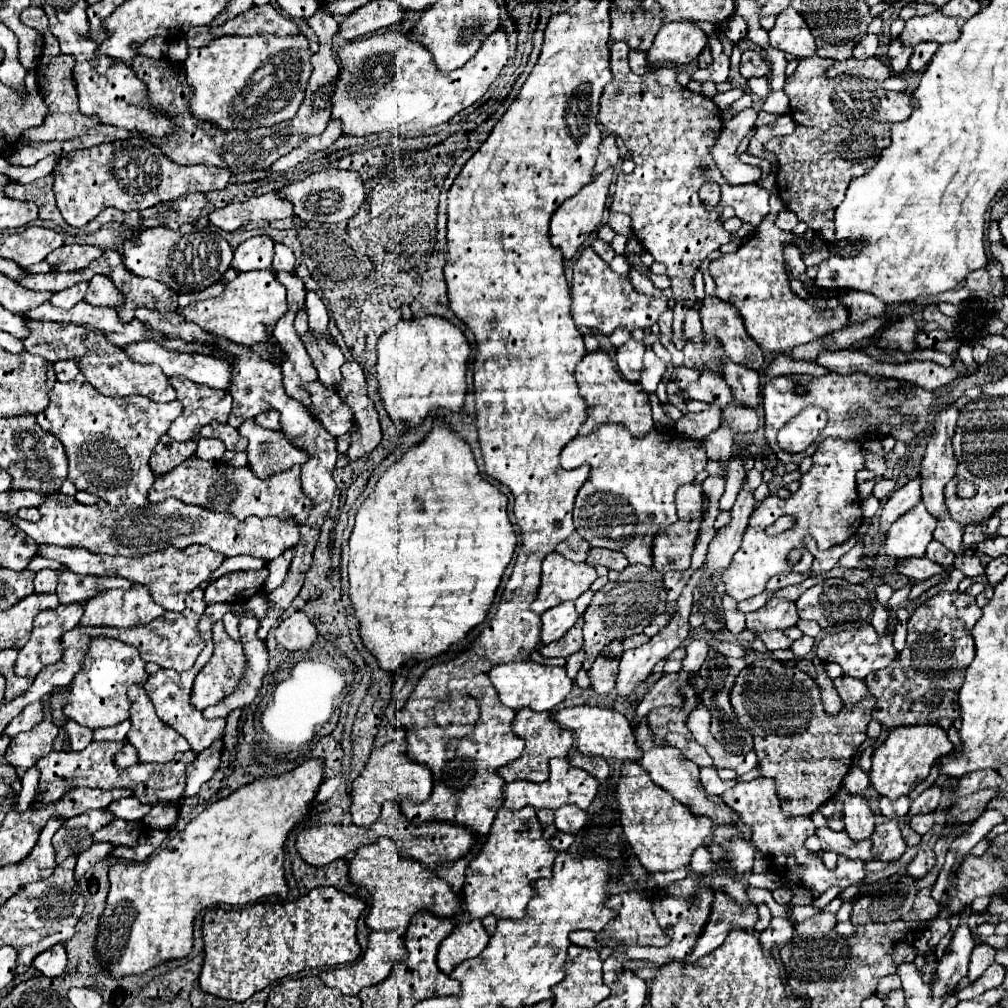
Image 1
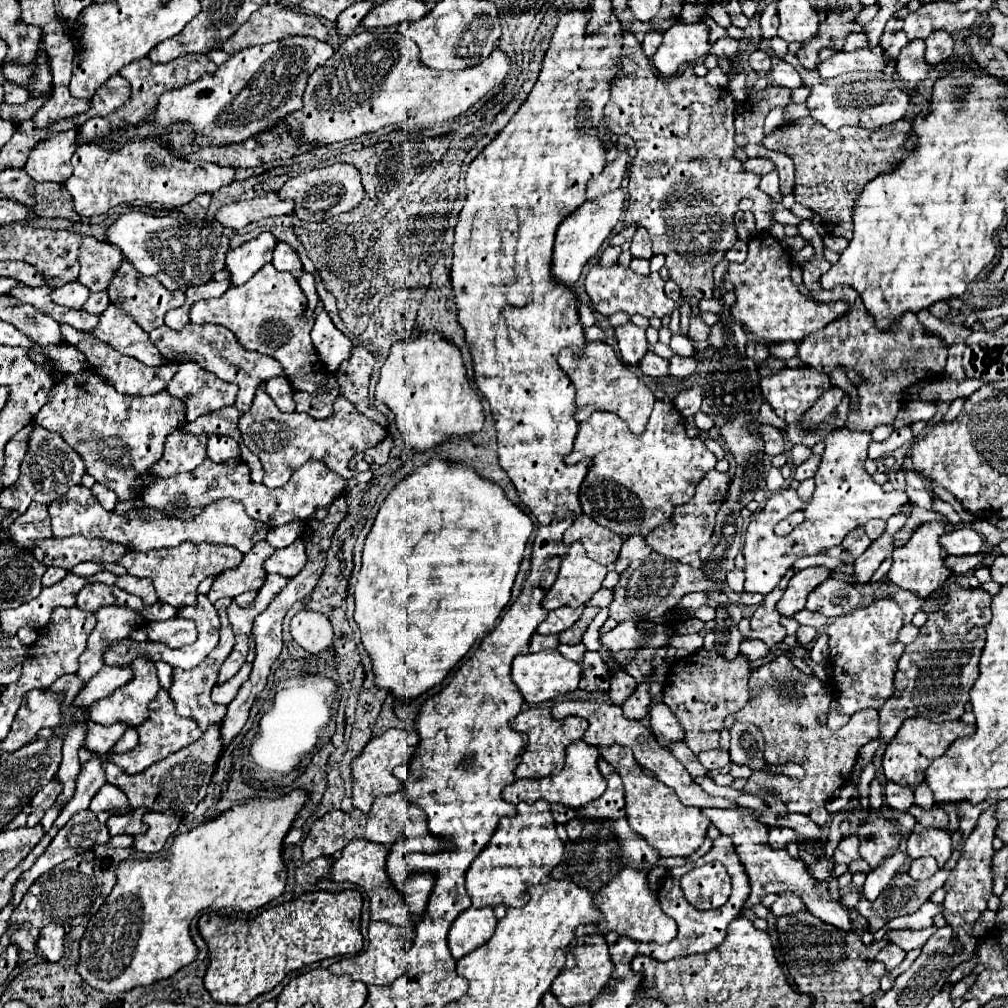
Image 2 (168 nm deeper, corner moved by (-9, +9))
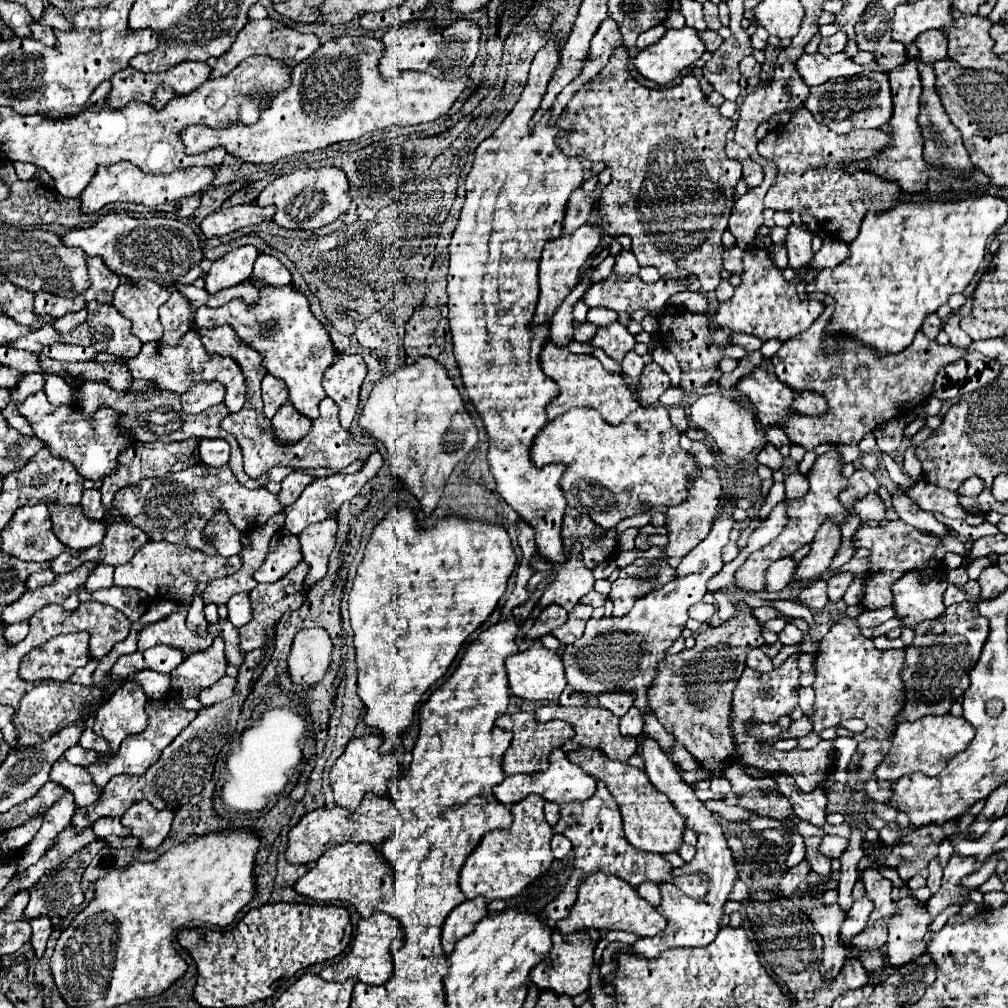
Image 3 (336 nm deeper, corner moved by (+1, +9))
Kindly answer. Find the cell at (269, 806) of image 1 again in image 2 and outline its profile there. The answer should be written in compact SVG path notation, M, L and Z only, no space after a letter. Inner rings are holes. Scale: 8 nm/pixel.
M297 789L279 799L251 799L245 805L233 805L221 817L203 823L189 833L175 837L165 857L123 861L117 867L117 883L105 905L89 919L85 935L79 945L77 973L81 979L103 993L123 993L135 987L147 987L157 981L173 977L181 967L197 959L197 947L191 941L189 925L197 913L233 909L251 913L277 899L287 881L287 869L281 857L283 837L299 809L305 805L307 793Z

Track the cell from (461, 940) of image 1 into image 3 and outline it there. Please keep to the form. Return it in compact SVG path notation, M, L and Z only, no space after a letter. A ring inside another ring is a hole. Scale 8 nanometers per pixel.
M483 897L471 899L461 903L449 917L445 919L443 933L441 933L441 945L445 955L451 955L455 949L455 943L467 935L471 935L477 927L477 923L487 915L487 901Z

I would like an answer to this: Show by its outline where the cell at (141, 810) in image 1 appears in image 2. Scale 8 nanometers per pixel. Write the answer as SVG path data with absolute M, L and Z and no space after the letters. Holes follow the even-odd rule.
M105 783L99 793L91 799L91 805L89 809L93 813L99 813L99 811L109 811L109 809L119 809L119 811L127 811L129 805L127 805L127 797L123 791L119 791L115 785L111 783Z

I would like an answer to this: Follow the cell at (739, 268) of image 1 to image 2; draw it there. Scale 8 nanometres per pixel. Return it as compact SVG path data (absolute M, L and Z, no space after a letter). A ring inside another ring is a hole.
M759 233L749 241L749 255L745 263L731 263L725 275L735 285L737 301L731 307L731 315L745 325L755 337L763 341L801 341L807 333L823 329L823 325L835 321L845 313L845 305L817 303L801 295L791 281L791 265L785 261L785 249L769 233Z

